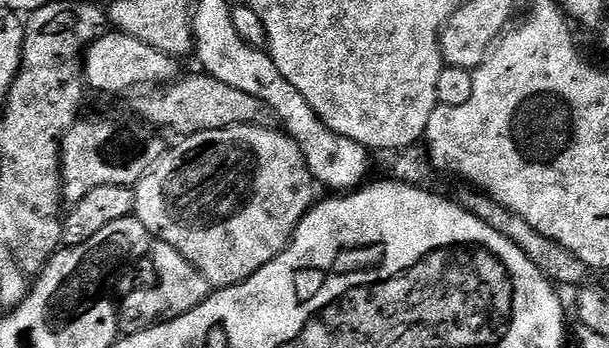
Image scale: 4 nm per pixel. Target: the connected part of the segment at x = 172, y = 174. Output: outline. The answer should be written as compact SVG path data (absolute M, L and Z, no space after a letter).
M268 125L232 126L222 130L208 130L202 134L182 137L178 141L181 143L174 150L173 147L166 149L165 155L153 165L152 170L135 187L137 192L136 218L148 228L150 235L156 241L171 244L171 248L178 250L209 281L210 287L237 286L240 282L246 282L248 278L255 276L255 272L259 272L259 268L271 264L271 260L275 260L275 256L279 256L287 249L293 238L293 233L297 230L297 225L301 223L308 210L315 205L313 173L307 168L307 160L299 148L299 144L295 144L295 140L280 129L277 129L278 131L269 129L273 128Z

